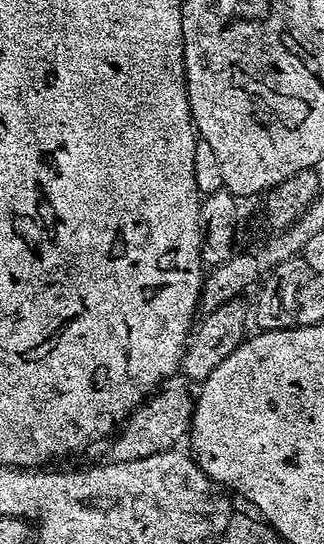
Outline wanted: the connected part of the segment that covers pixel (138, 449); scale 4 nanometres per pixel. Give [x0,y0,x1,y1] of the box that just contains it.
[106,381,195,462]

